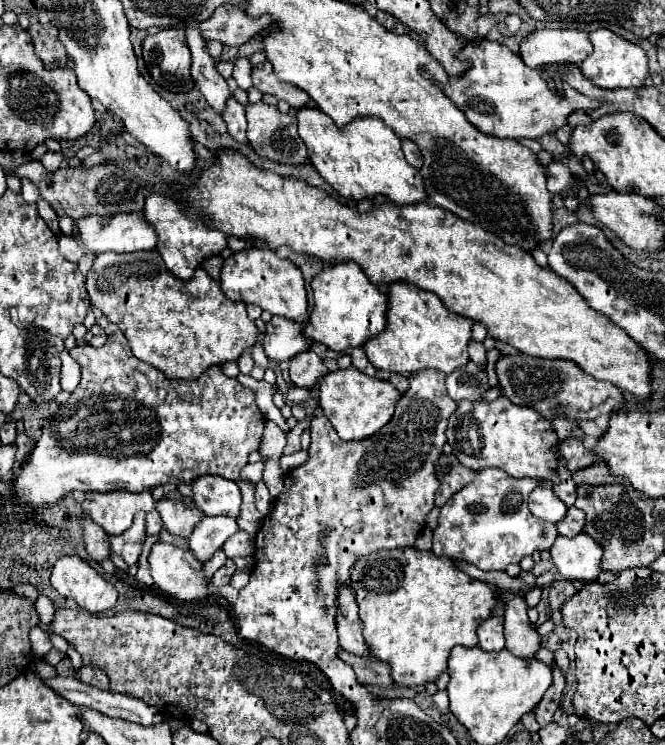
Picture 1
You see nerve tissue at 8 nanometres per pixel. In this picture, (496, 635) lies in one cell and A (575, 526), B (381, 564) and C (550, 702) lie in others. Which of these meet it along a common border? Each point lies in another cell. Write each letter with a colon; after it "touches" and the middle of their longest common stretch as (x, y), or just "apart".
A: apart
B: touches (478, 626)
C: apart

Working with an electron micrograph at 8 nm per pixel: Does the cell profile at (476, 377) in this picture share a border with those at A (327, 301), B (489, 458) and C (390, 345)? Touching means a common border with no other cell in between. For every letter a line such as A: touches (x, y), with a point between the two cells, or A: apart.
A: apart
B: touches (468, 400)
C: touches (458, 366)

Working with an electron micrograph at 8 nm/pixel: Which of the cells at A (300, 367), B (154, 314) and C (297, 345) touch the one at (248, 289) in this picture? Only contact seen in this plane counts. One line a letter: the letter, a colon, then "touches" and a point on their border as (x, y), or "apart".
A: apart
B: touches (228, 297)
C: touches (288, 318)

